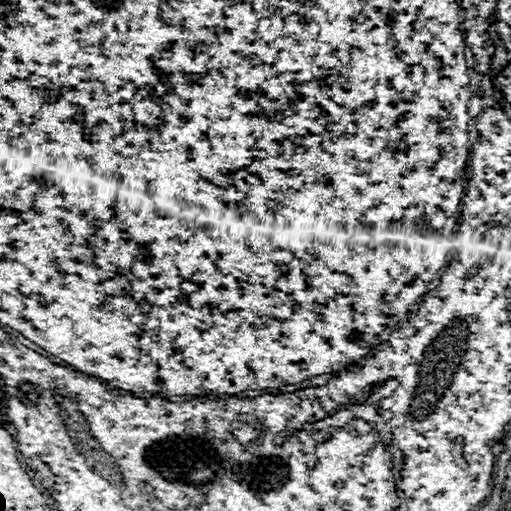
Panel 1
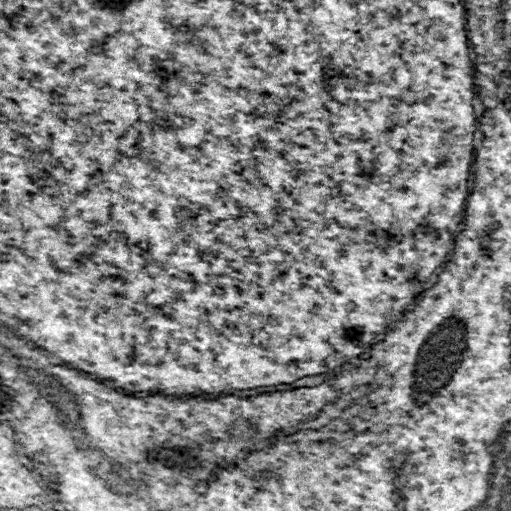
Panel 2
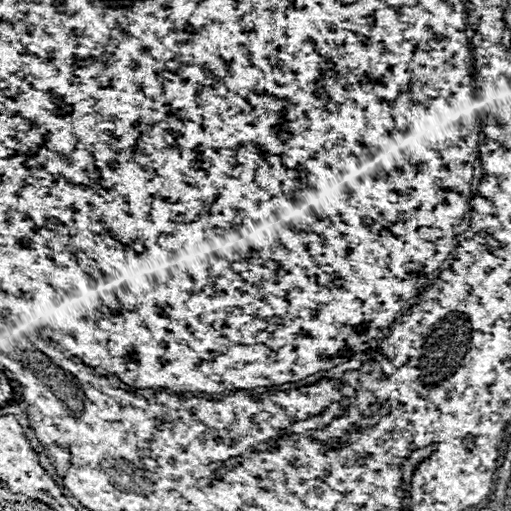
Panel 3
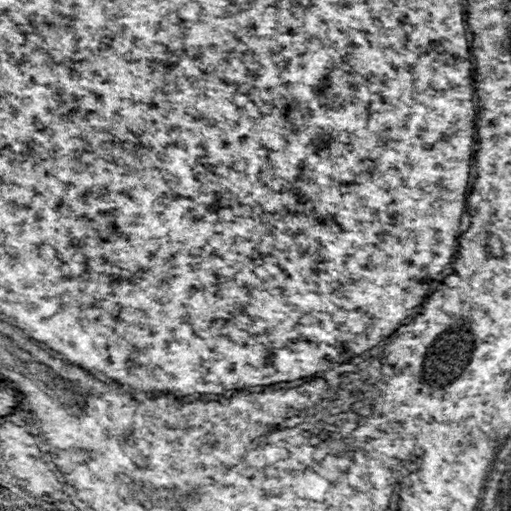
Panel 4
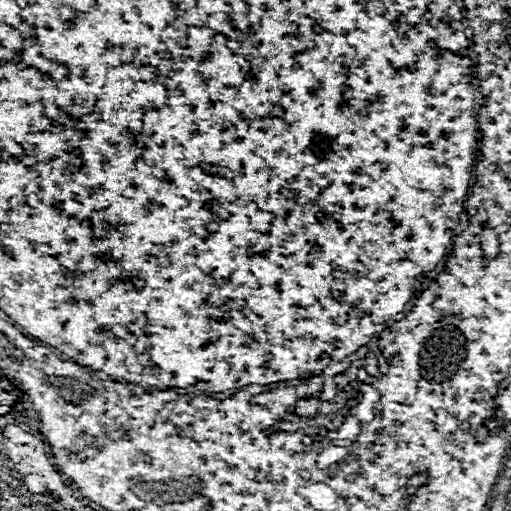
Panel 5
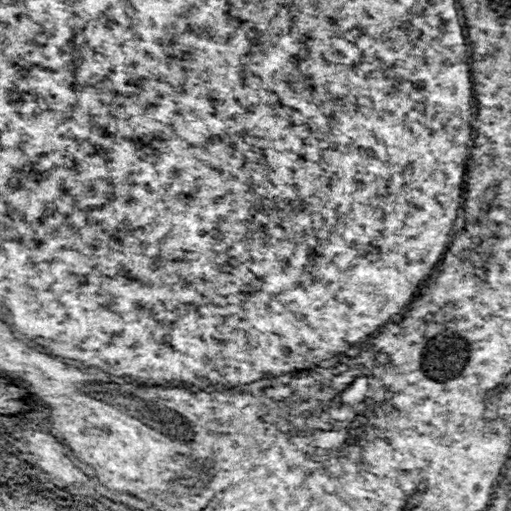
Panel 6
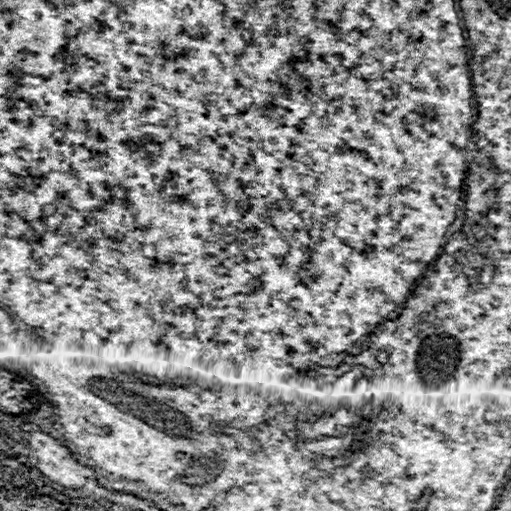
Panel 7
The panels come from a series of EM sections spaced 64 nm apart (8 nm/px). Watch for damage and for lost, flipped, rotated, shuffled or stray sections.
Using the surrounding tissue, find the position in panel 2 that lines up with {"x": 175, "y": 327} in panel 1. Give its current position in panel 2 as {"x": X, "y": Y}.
{"x": 171, "y": 326}

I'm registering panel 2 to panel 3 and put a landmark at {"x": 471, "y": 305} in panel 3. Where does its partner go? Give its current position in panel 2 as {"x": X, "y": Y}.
{"x": 468, "y": 312}

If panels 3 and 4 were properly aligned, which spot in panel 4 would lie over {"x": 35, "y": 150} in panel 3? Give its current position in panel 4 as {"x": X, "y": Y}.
{"x": 43, "y": 155}

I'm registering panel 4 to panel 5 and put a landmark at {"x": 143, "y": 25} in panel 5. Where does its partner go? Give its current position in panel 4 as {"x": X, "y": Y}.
{"x": 139, "y": 19}

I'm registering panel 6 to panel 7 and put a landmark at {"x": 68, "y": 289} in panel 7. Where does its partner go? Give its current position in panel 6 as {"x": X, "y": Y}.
{"x": 67, "y": 296}

